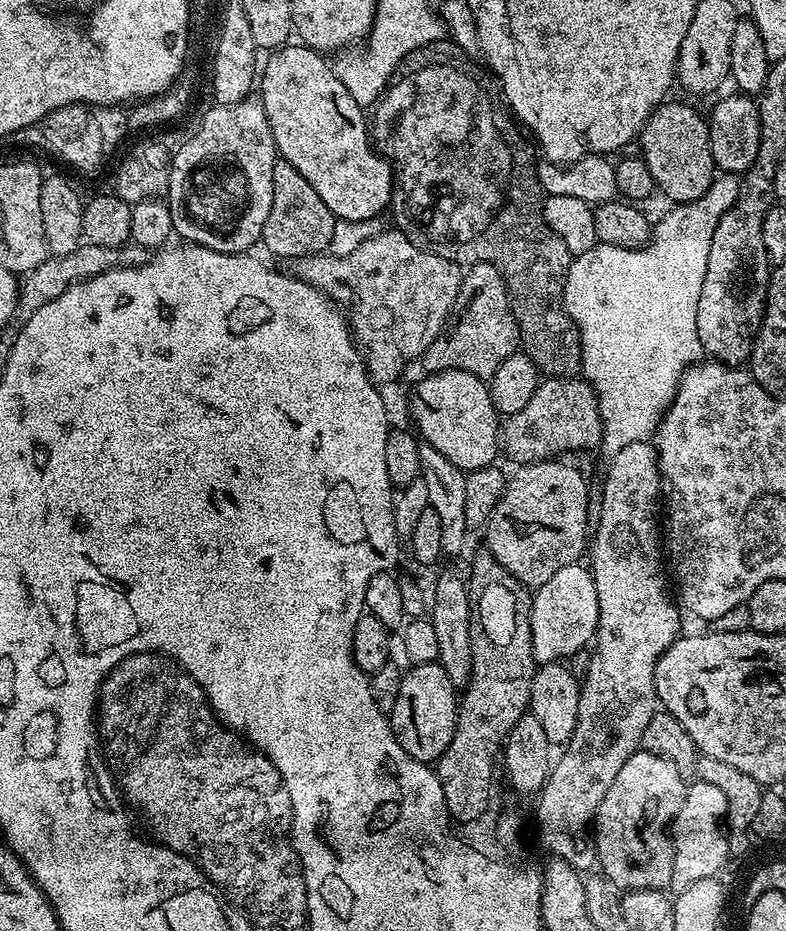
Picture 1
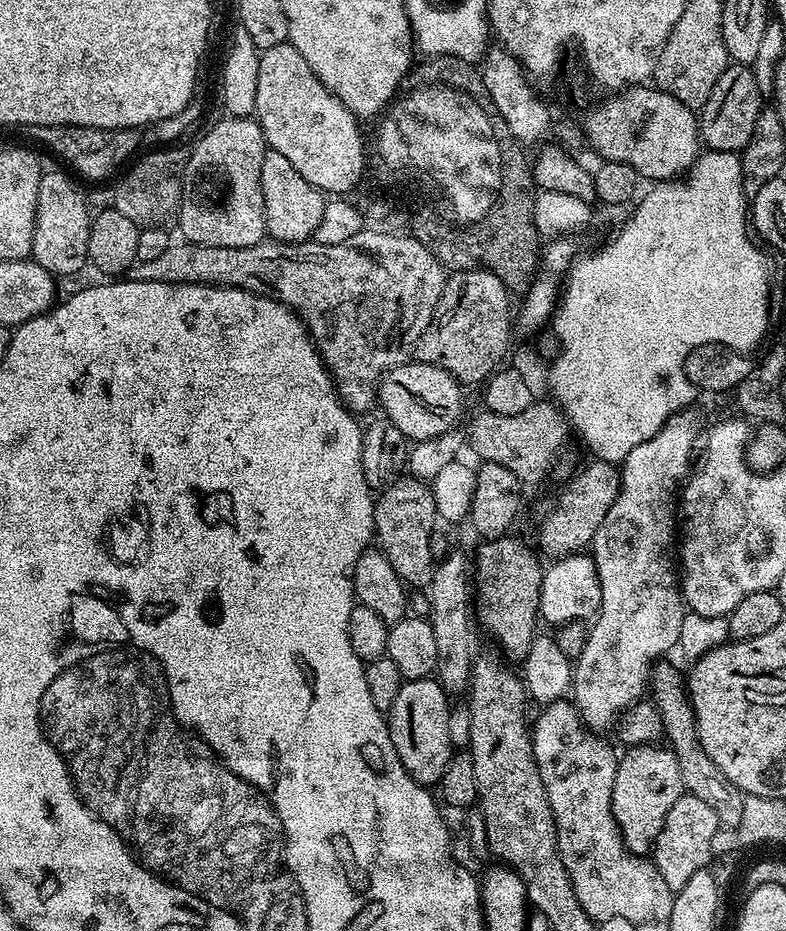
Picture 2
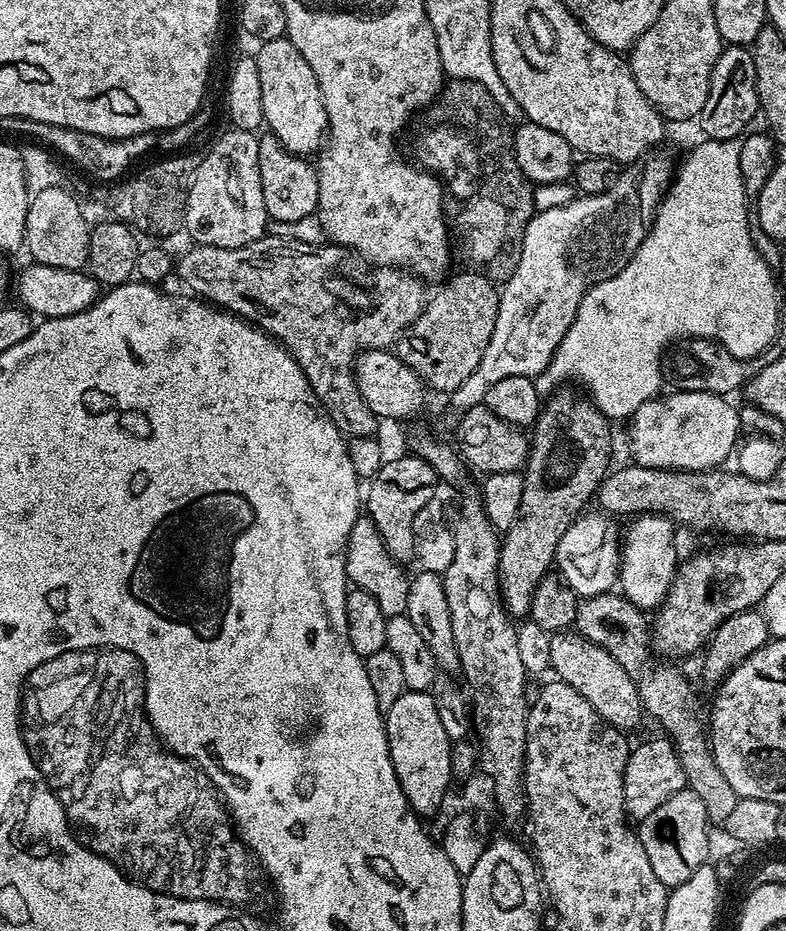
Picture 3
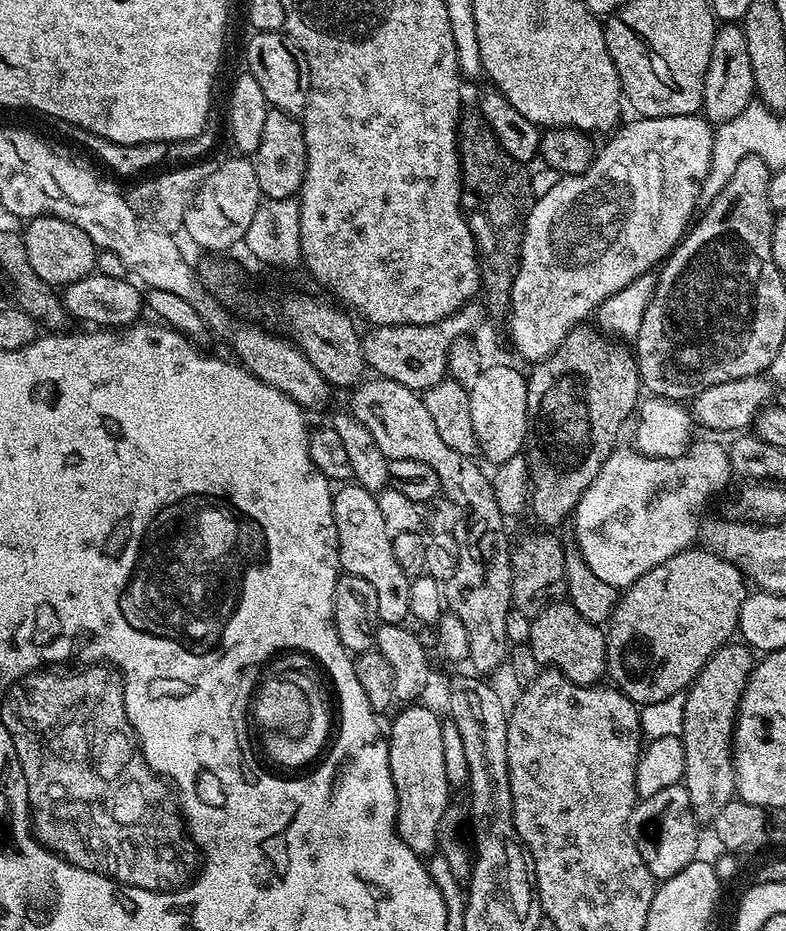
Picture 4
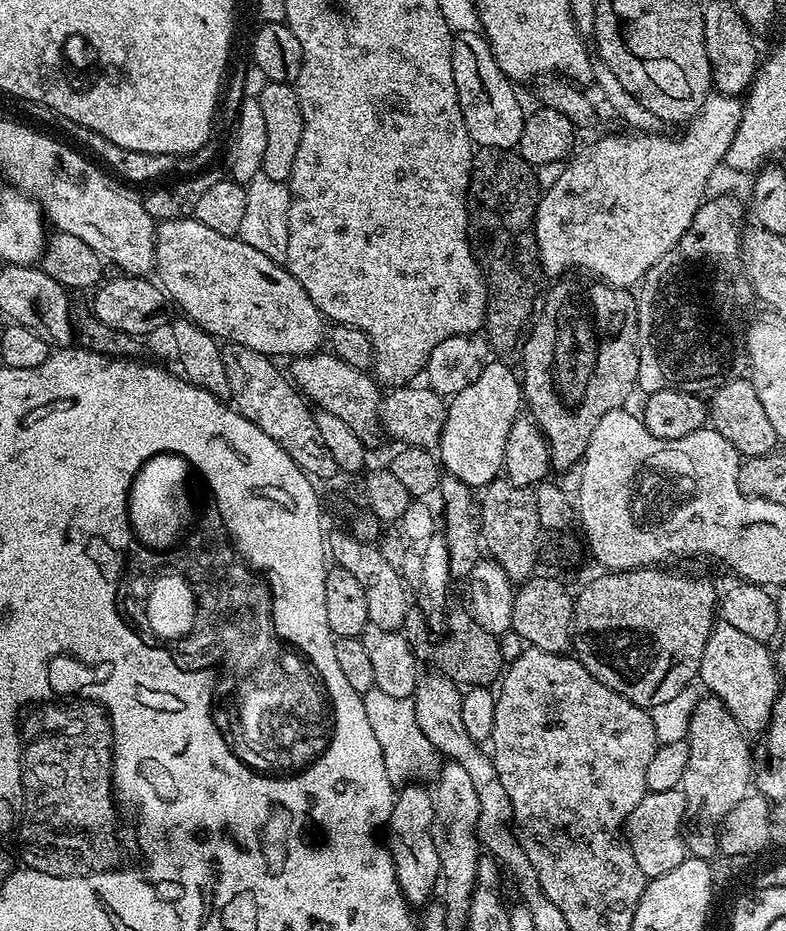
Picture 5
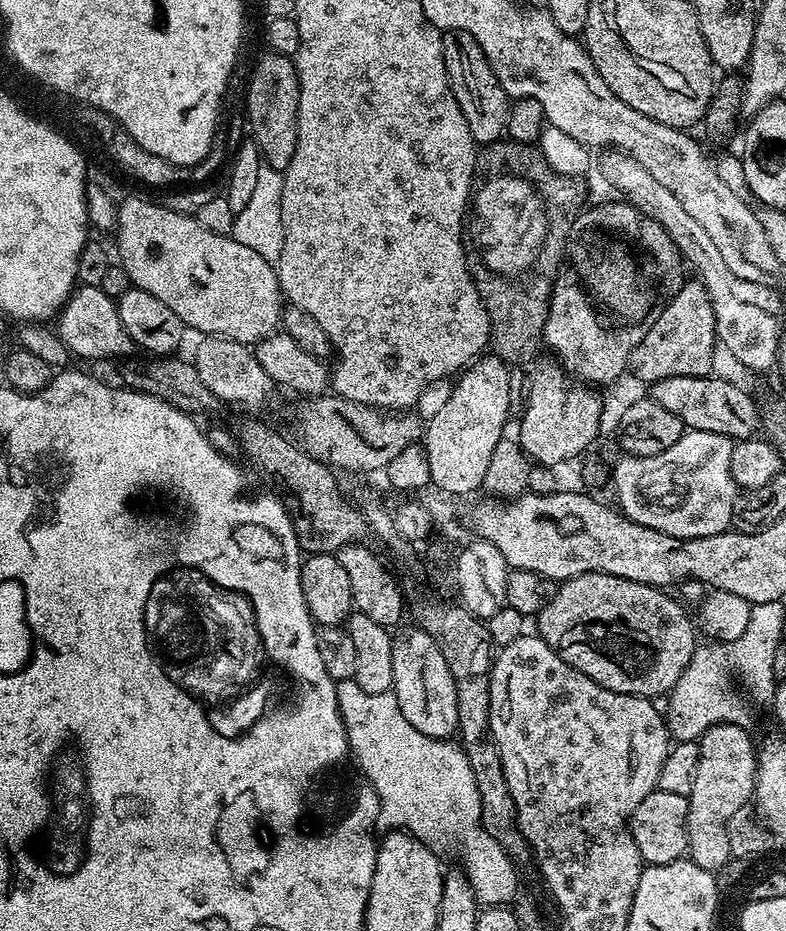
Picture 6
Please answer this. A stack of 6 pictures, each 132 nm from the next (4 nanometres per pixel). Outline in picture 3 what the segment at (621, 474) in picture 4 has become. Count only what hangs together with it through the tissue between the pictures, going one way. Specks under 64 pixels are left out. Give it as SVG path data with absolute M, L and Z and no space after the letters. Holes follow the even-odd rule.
M604 514L588 515L577 516L566 530L566 534L562 534L554 561L555 571L561 581L580 598L613 591L618 580L621 555L621 541L618 539L618 532L616 536L615 522L617 521Z

